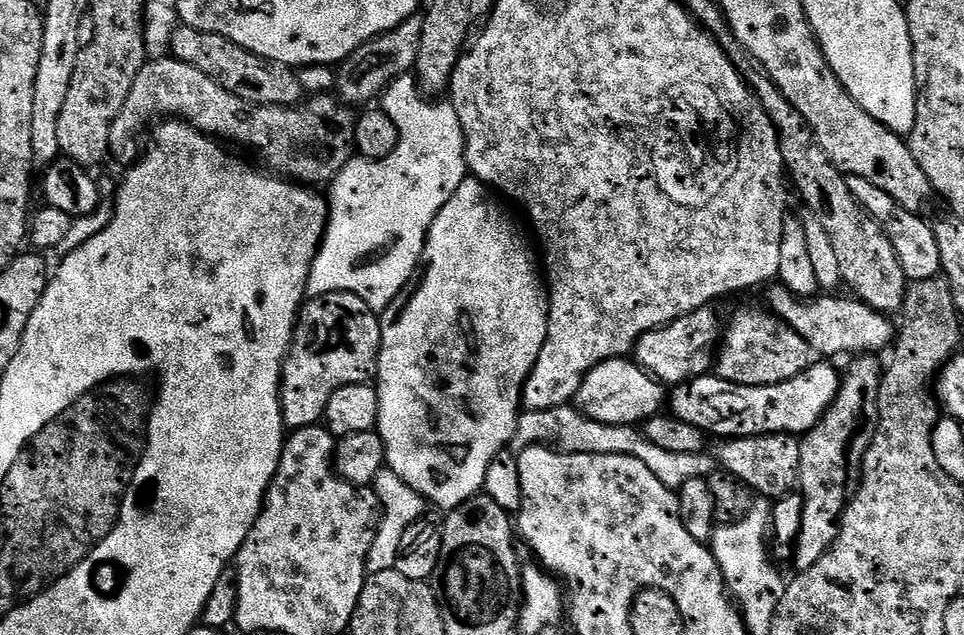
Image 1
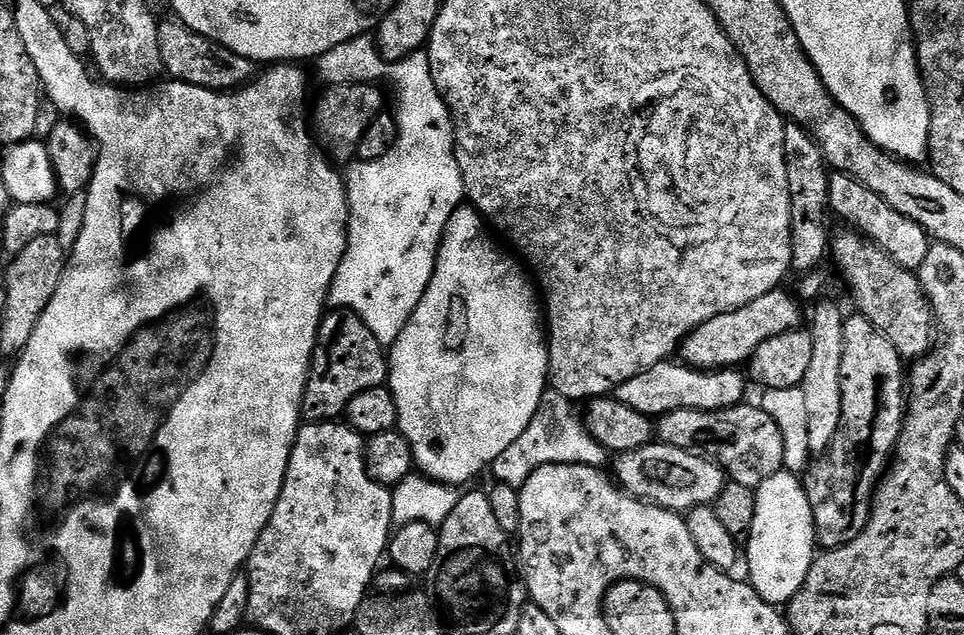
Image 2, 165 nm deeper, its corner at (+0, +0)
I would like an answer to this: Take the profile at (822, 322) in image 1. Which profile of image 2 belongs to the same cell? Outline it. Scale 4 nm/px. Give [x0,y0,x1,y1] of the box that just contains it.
[678,291,801,372]

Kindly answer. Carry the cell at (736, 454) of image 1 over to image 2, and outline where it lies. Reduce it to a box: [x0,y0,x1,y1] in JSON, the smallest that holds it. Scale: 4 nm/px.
[655,403,784,489]

